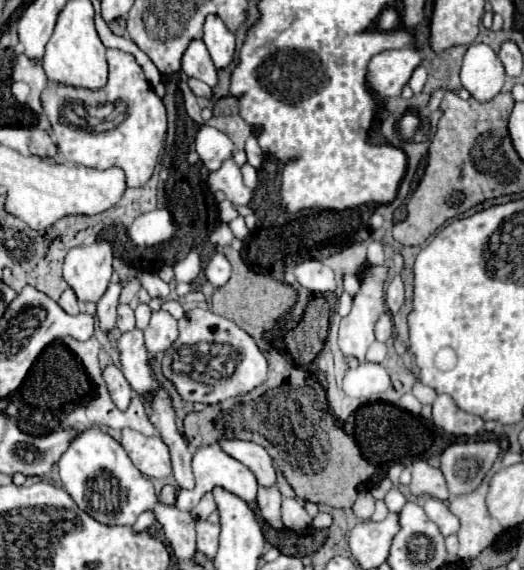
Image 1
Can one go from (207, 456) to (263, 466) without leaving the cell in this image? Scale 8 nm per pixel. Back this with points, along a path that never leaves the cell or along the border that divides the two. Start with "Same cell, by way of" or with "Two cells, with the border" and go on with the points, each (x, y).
Two cells, with the border (218, 444), (225, 450), (225, 453), (243, 463), (244, 466), (249, 467), (255, 474), (260, 486)

